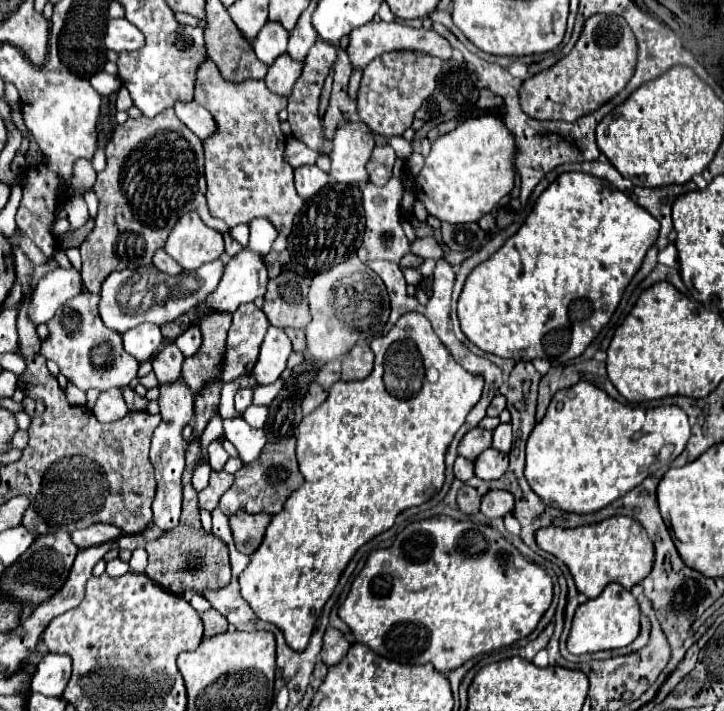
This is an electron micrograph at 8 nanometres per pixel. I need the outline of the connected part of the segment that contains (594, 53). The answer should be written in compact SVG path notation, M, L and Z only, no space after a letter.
M594 14L568 56L558 60L546 72L528 78L520 88L522 110L536 120L574 122L618 96L636 70L638 46L628 22L616 14Z

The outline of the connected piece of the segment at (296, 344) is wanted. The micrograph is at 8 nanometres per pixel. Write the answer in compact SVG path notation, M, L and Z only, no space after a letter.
M286 330L286 336L290 338L294 352L306 352L306 336L302 330Z

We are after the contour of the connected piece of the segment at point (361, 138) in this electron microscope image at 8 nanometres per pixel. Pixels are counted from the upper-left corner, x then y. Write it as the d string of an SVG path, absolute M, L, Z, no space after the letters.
M348 122L334 132L332 150L328 152L332 160L330 176L344 184L368 182L366 164L376 146L372 130L364 122Z

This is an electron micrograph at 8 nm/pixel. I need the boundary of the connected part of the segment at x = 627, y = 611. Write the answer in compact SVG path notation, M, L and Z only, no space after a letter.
M608 584L598 598L578 606L572 620L570 636L568 636L568 650L570 654L580 656L580 654L592 654L598 650L624 648L632 644L638 638L638 634L640 634L640 608L636 598L620 584Z

